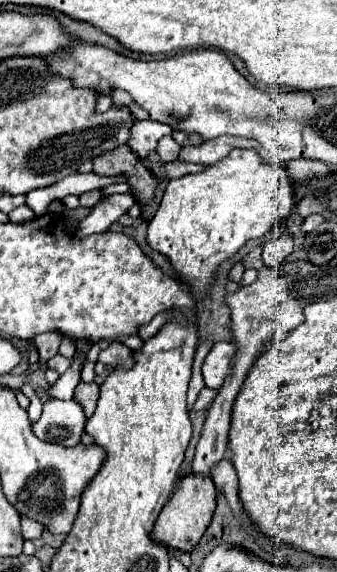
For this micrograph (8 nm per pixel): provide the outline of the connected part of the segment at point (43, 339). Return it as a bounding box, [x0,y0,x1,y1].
[30,331,62,371]

